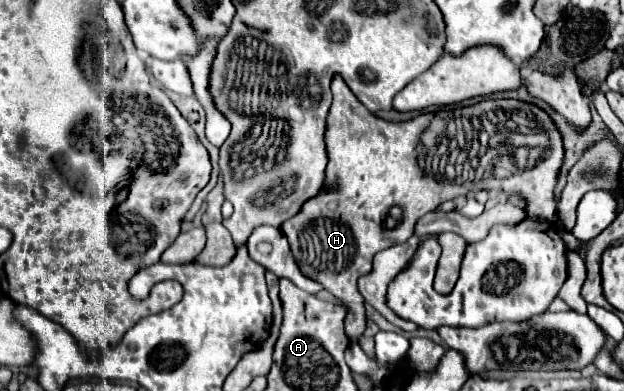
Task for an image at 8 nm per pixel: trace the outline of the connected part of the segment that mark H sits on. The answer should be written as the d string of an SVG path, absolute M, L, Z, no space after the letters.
M334 78L332 82L332 106L326 118L326 134L324 134L324 142L326 142L326 152L328 152L328 166L326 166L326 178L324 178L324 188L308 202L304 202L302 210L286 220L286 224L282 224L282 232L286 234L288 242L290 242L290 250L296 258L298 268L302 270L302 274L306 278L312 278L314 282L318 282L324 290L328 290L330 294L334 294L340 304L346 308L346 336L350 338L350 342L354 342L366 328L366 316L364 316L364 300L356 288L356 280L370 272L372 268L372 258L384 250L390 248L398 242L408 240L414 234L414 226L416 222L428 214L434 212L440 204L454 200L458 196L466 196L470 190L500 190L504 194L520 194L524 198L526 204L526 214L528 218L534 220L548 220L554 222L556 216L556 204L552 200L552 190L558 178L558 170L562 166L562 158L564 158L564 150L562 150L562 140L560 134L556 130L556 126L552 124L552 120L546 116L546 112L542 112L540 108L532 106L532 104L524 104L518 102L518 108L522 108L522 112L526 112L526 116L530 116L530 120L534 120L534 134L542 134L542 154L538 158L538 162L534 164L534 168L530 170L506 170L502 174L492 174L488 178L478 180L476 178L476 170L470 164L470 148L466 148L466 140L462 140L462 144L434 144L434 148L430 148L430 140L434 140L434 132L430 132L430 124L434 124L434 116L428 114L420 114L416 118L412 118L410 122L386 122L376 118L372 112L368 112L362 104L358 104L358 100L354 98L354 94L350 92L350 88L346 88L346 84L342 82L342 78Z

